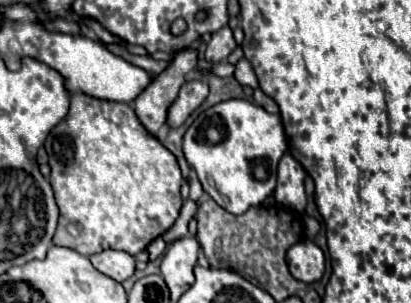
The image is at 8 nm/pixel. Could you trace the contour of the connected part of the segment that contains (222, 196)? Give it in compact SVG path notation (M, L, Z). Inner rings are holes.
M225 100L211 106L183 136L185 158L197 172L203 190L231 214L243 214L273 194L277 162L285 154L285 148L281 116L269 114L247 100Z

